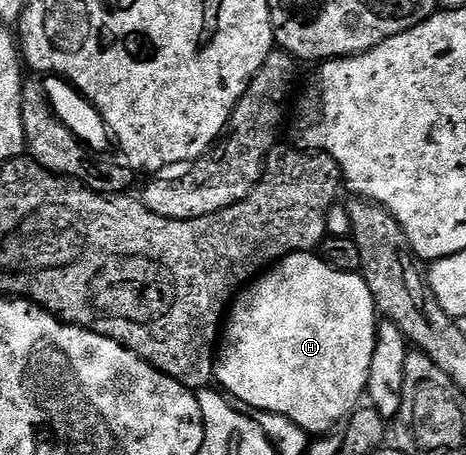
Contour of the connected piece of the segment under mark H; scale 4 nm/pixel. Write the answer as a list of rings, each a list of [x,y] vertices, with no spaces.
[[[296,251],[292,255],[286,255],[279,263],[267,268],[249,286],[241,290],[235,296],[230,310],[226,315],[226,322],[222,327],[222,334],[218,339],[218,350],[214,355],[214,379],[229,396],[245,402],[253,412],[268,412],[281,414],[289,418],[295,425],[301,427],[309,436],[319,437],[331,432],[332,427],[343,424],[348,416],[356,410],[358,404],[365,398],[368,390],[368,374],[370,373],[370,361],[374,357],[376,348],[376,328],[378,326],[378,312],[376,302],[366,285],[363,275],[351,271],[339,271],[328,264],[328,260],[320,258],[319,254],[312,251]]]

